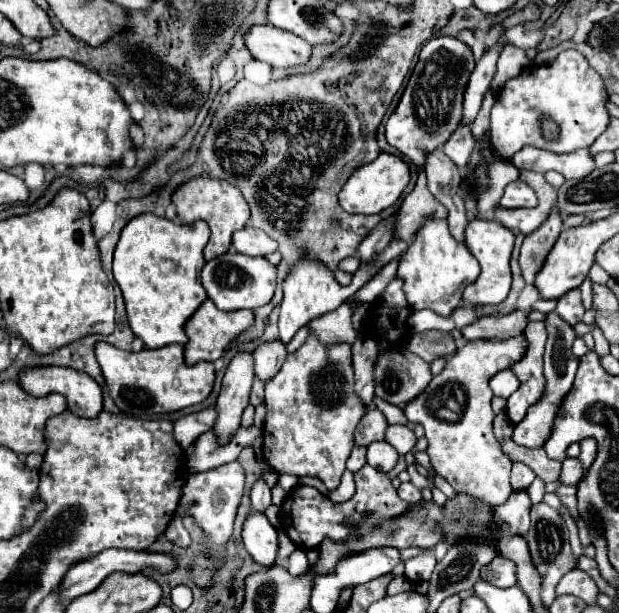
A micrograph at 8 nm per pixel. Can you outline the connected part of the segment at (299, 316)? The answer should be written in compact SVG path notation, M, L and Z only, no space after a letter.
M298 261L298 265L292 269L292 273L284 281L284 301L280 305L280 319L278 319L278 329L280 329L280 339L284 345L290 343L290 339L296 335L300 327L304 327L308 321L322 317L324 313L330 313L338 309L348 297L344 297L346 287L338 285L332 279L332 273L324 267L318 265L318 261Z

